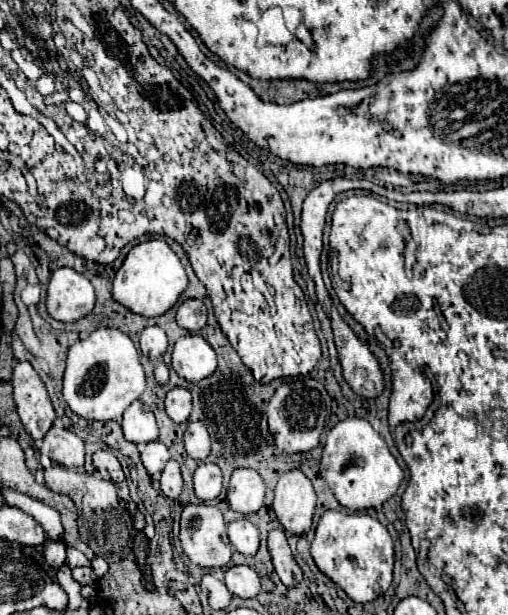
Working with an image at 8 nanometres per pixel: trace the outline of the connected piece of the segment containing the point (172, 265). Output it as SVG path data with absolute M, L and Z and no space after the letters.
M145 240L131 248L123 266L117 270L113 280L113 298L125 308L133 310L141 316L161 316L165 314L187 288L187 274L179 260L179 256L171 250L171 246L161 240Z

